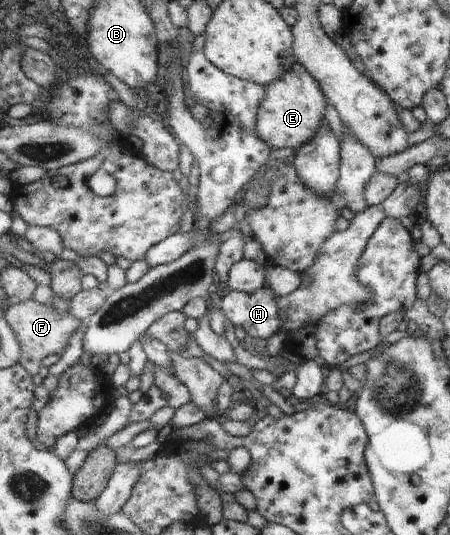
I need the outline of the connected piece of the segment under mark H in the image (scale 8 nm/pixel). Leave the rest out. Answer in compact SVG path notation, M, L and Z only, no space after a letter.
M269 286L255 293L230 290L222 297L221 310L234 325L253 339L269 339L282 327L278 295Z

